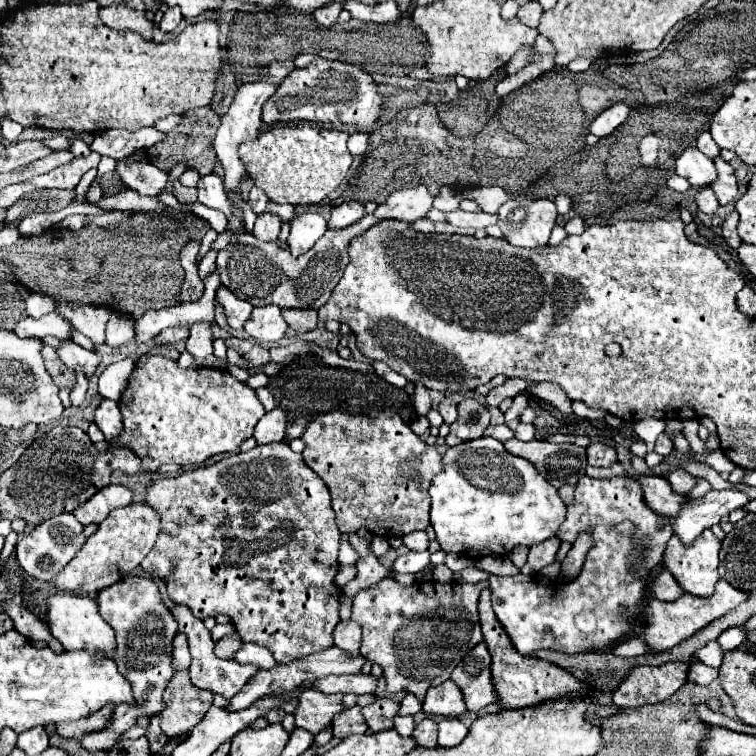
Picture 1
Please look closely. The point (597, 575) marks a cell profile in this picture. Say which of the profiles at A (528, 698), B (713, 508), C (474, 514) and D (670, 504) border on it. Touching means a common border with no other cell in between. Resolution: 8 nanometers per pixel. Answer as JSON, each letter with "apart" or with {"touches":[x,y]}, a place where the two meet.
{"A":{"touches":[503,627]},"B":{"touches":[664,526]},"C":{"touches":[563,521]},"D":{"touches":[643,497]}}

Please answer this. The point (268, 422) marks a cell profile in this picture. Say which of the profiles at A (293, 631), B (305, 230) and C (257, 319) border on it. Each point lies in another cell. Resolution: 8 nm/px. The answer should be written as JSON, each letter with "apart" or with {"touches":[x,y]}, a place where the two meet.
{"A":{"touches":[272,442]},"B":"apart","C":"apart"}

